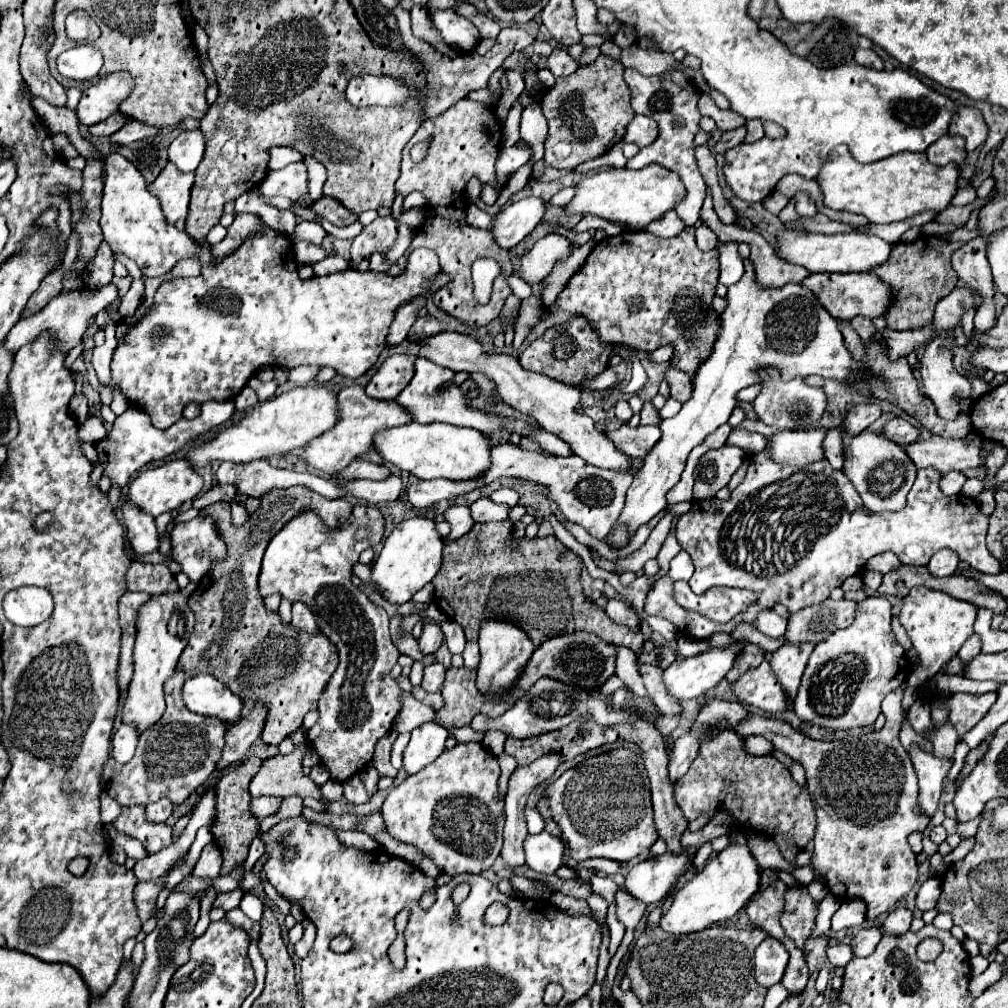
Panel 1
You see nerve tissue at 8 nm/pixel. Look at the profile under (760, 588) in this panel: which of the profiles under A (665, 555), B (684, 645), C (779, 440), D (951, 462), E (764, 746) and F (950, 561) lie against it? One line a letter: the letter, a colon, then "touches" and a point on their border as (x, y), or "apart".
A: touches (677, 540)
B: touches (692, 638)
C: touches (789, 464)
D: touches (930, 468)
E: apart
F: touches (941, 549)

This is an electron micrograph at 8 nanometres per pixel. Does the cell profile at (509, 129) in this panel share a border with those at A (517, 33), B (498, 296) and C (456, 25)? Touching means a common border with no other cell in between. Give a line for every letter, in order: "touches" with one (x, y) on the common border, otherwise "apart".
A: apart
B: touches (501, 134)
C: apart

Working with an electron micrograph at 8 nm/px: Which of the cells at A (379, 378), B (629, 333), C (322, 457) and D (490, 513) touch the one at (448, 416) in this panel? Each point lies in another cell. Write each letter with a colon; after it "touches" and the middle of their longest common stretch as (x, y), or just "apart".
A: touches (409, 380)
B: apart
C: touches (404, 409)
D: apart

